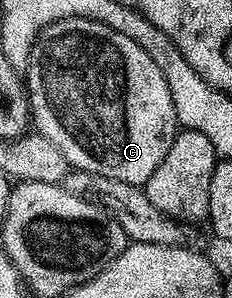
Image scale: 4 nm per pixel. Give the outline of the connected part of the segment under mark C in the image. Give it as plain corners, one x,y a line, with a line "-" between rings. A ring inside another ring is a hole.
63,20
54,22
49,28
44,29
36,39
36,45
32,47
26,73
26,91
30,120
35,131
39,135
45,136
50,142
54,142
54,146
58,146
58,150
62,150
62,154
68,159
69,165
82,172
102,174
106,178
118,178
118,182
130,182
142,186
150,178
150,174
154,174
154,170
158,170
162,158
166,158
170,146
178,135
174,98
170,98
170,86
166,82
162,70
158,70
154,58
150,58
150,54
146,54
146,50
142,50
142,46
138,46
138,42
126,38
126,34
118,34
118,30
110,30
110,26
102,26
98,22

